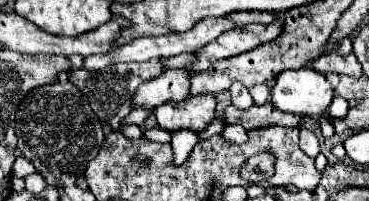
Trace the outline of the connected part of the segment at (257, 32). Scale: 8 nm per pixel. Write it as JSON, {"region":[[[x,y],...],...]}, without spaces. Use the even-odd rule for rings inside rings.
{"region":[[[276,17],[276,21],[270,25],[244,25],[242,29],[226,31],[212,43],[200,47],[194,53],[196,59],[192,61],[192,65],[196,65],[196,71],[206,71],[210,63],[250,51],[270,39],[276,39],[280,31],[282,31],[282,17]]]}

